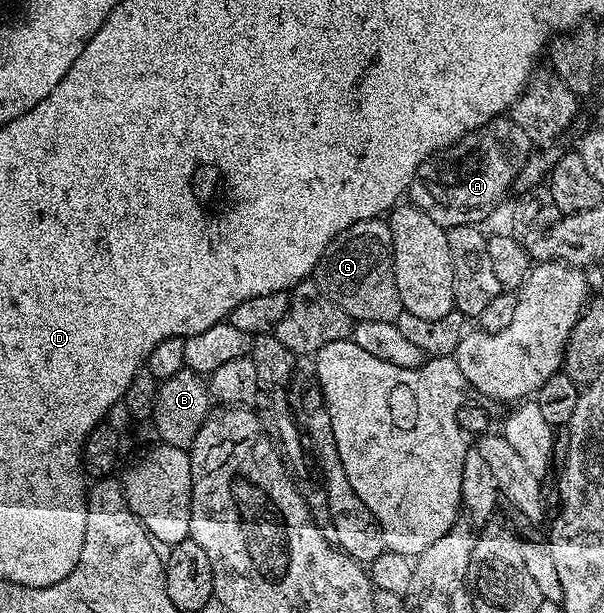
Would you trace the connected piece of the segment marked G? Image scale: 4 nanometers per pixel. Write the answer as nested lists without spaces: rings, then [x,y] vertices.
[[[385,219],[358,220],[331,240],[314,267],[312,279],[355,321],[397,321],[404,311],[394,281],[394,239]]]

